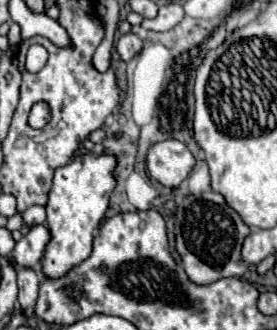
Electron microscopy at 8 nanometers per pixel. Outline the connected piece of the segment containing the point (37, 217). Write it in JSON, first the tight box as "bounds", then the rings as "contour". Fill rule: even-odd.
{"bounds":[22,206,46,226],"contour":[[[30,206],[30,208],[22,214],[22,220],[24,220],[26,226],[38,226],[38,224],[44,224],[44,222],[46,222],[44,206]]]}

